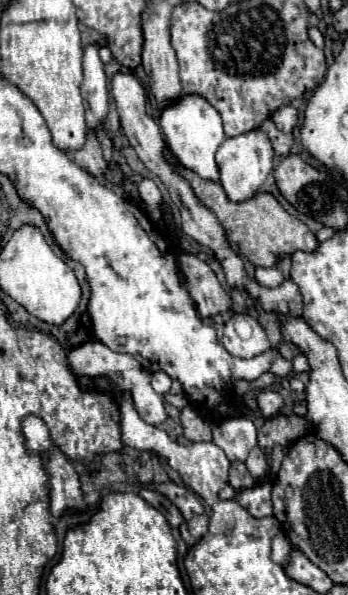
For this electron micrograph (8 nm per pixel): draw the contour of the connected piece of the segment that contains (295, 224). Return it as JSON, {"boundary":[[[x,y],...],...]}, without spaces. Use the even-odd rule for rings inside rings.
{"boundary":[[[165,148],[165,160],[169,164],[173,164],[175,172],[179,176],[183,176],[195,196],[199,198],[199,202],[203,206],[207,206],[219,220],[219,224],[225,228],[225,234],[227,234],[227,240],[231,244],[235,244],[241,252],[241,256],[245,256],[251,264],[255,266],[275,266],[279,256],[283,254],[293,254],[295,250],[305,250],[305,252],[313,252],[317,248],[317,238],[315,234],[301,222],[297,220],[295,216],[291,216],[277,200],[273,194],[269,192],[257,192],[255,196],[251,196],[251,200],[243,200],[243,202],[231,202],[227,198],[227,194],[223,192],[221,184],[219,182],[213,182],[213,180],[203,180],[199,178],[195,172],[187,170],[185,166],[179,164],[179,160],[169,152],[169,148]]]}

